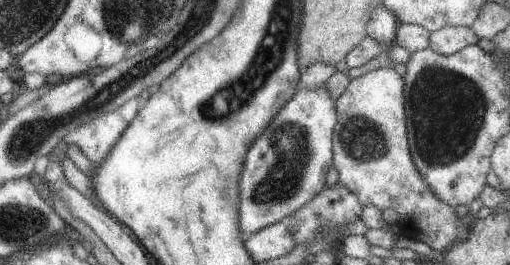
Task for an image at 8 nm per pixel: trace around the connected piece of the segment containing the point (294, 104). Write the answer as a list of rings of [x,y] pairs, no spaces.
[[[323,85],[313,90],[299,89],[251,143],[238,184],[238,221],[243,242],[254,232],[288,219],[290,214],[315,198],[325,187],[325,176],[332,166],[332,134],[338,117],[335,103],[336,100]]]

